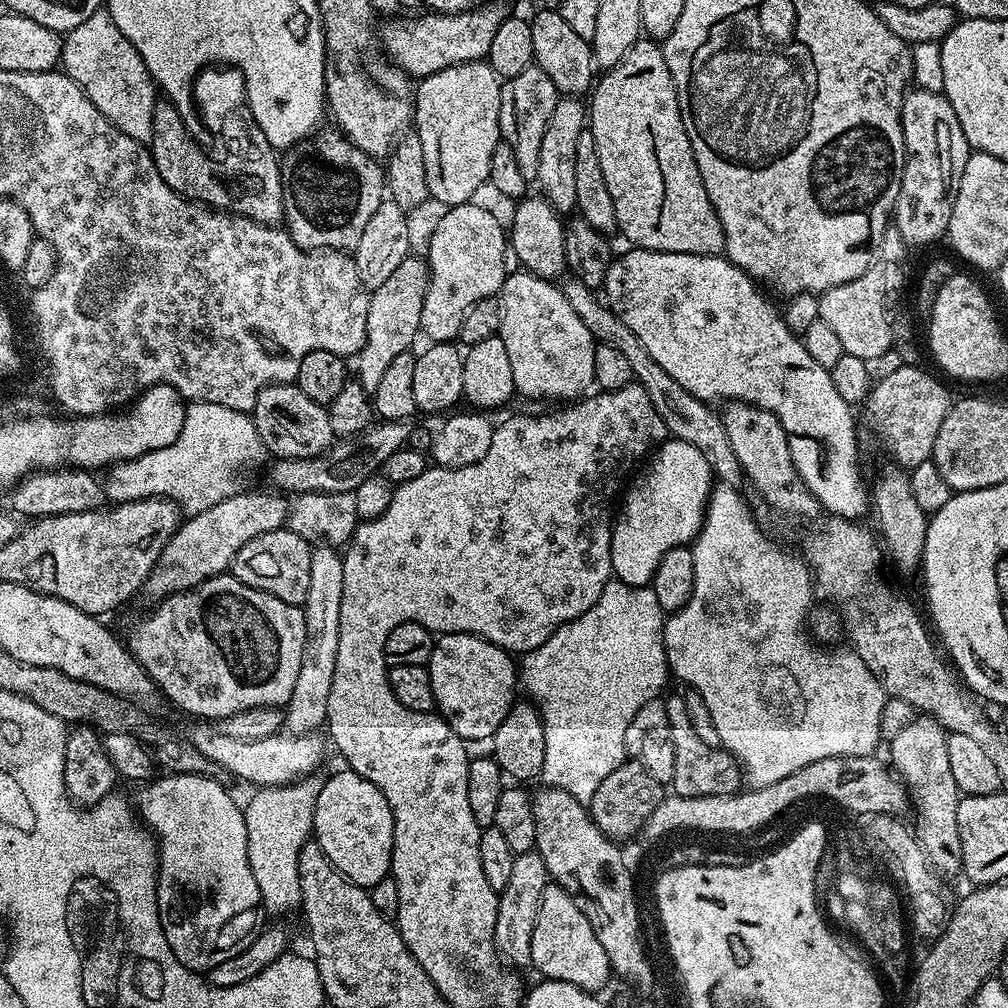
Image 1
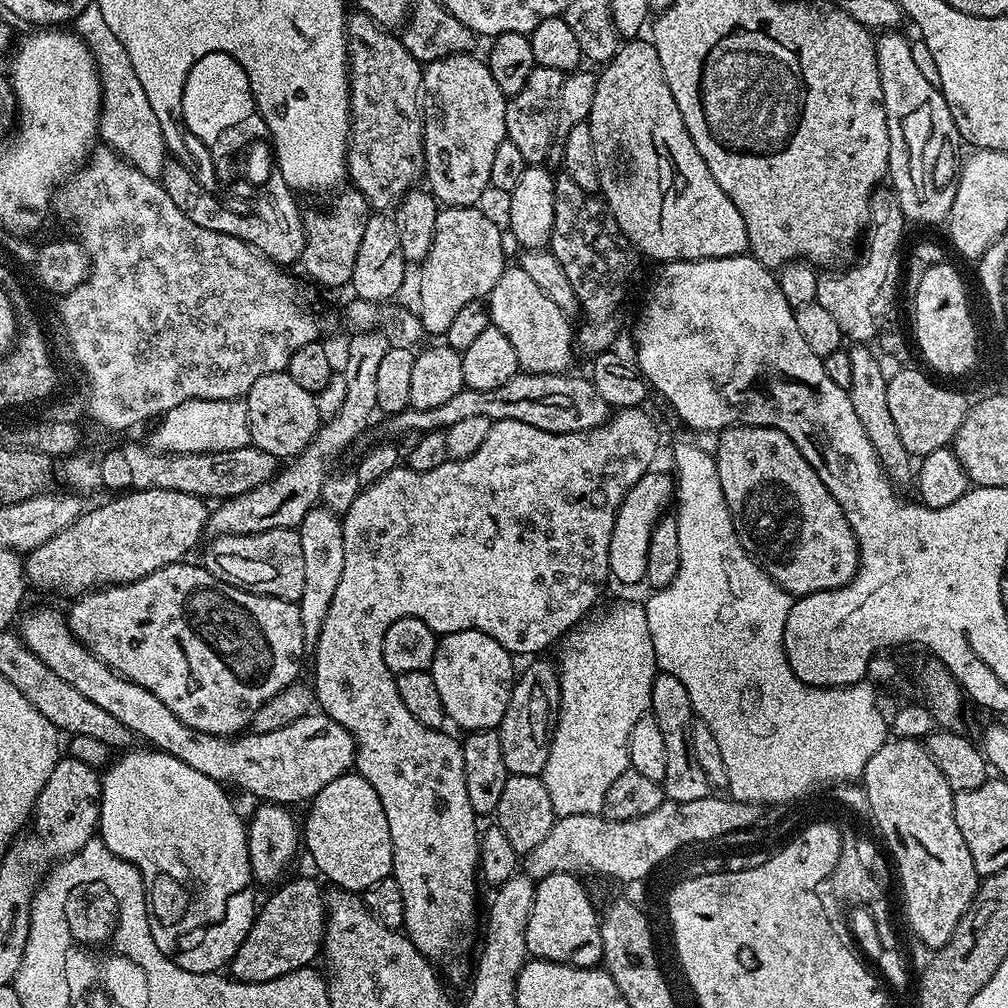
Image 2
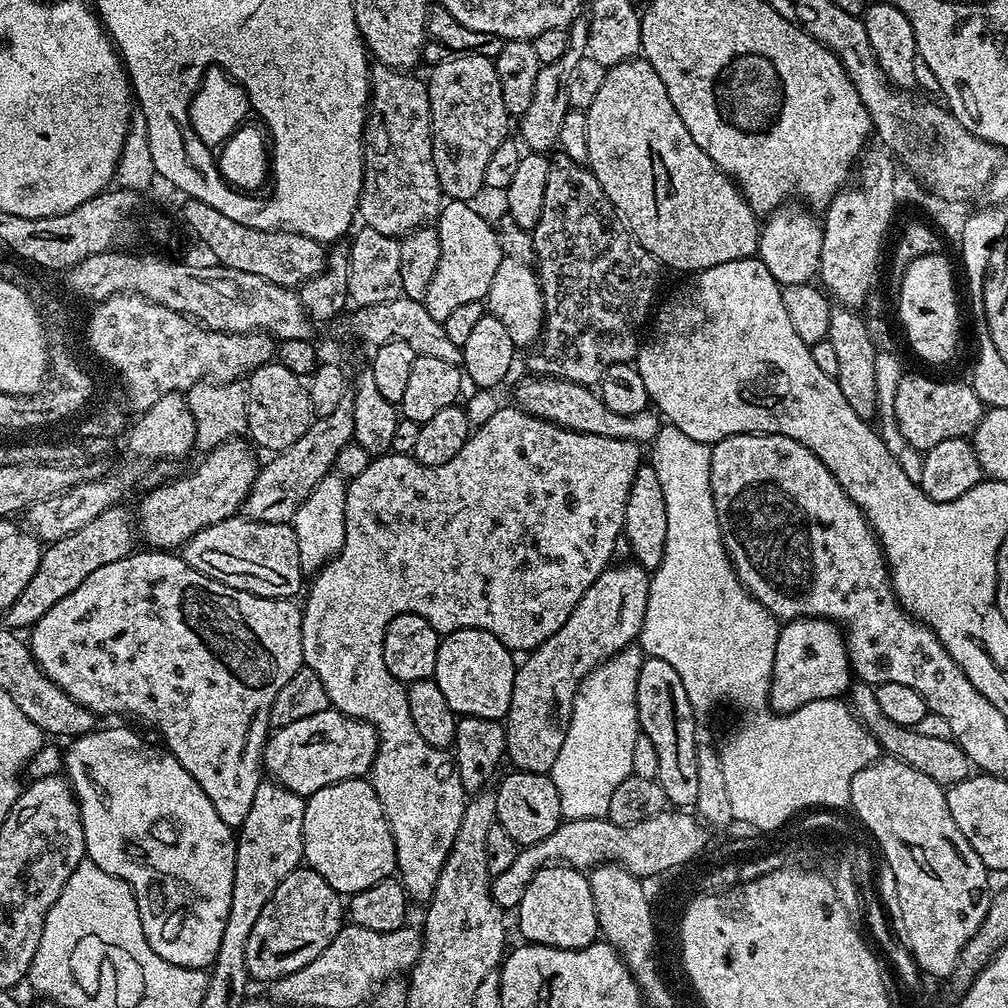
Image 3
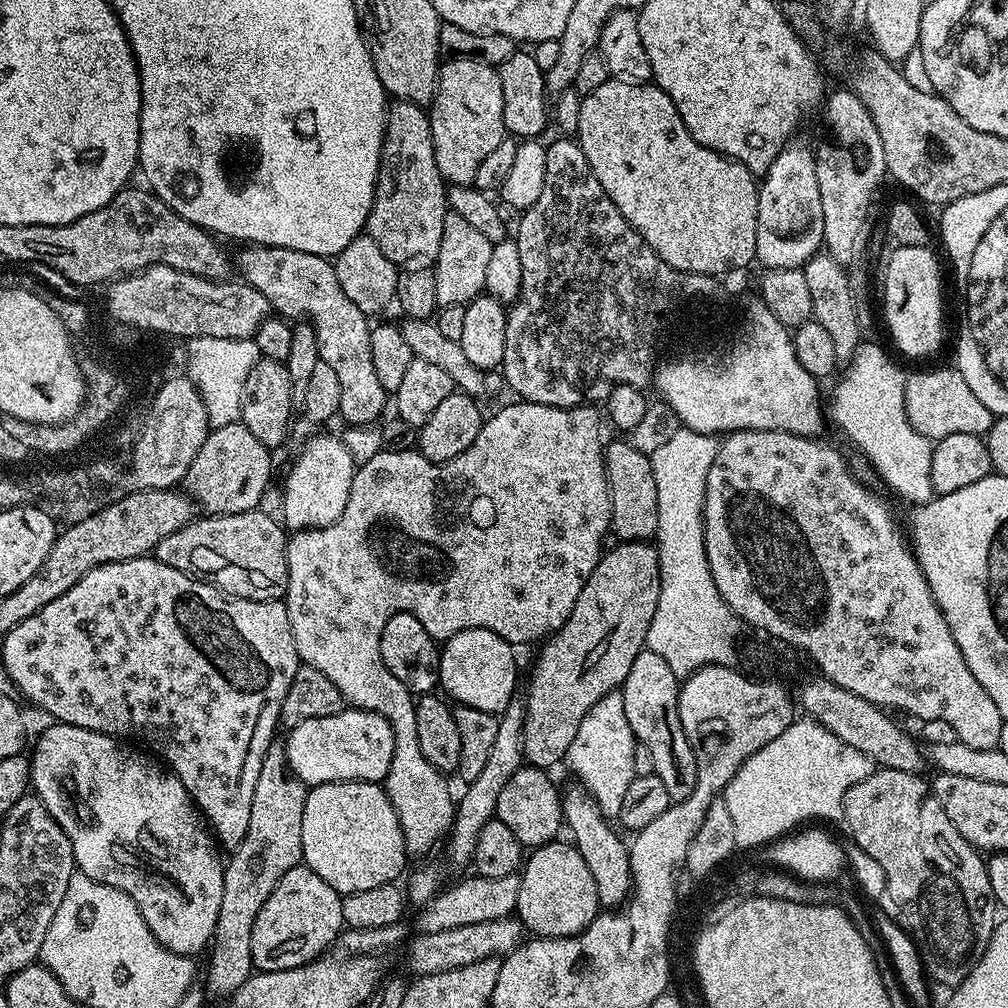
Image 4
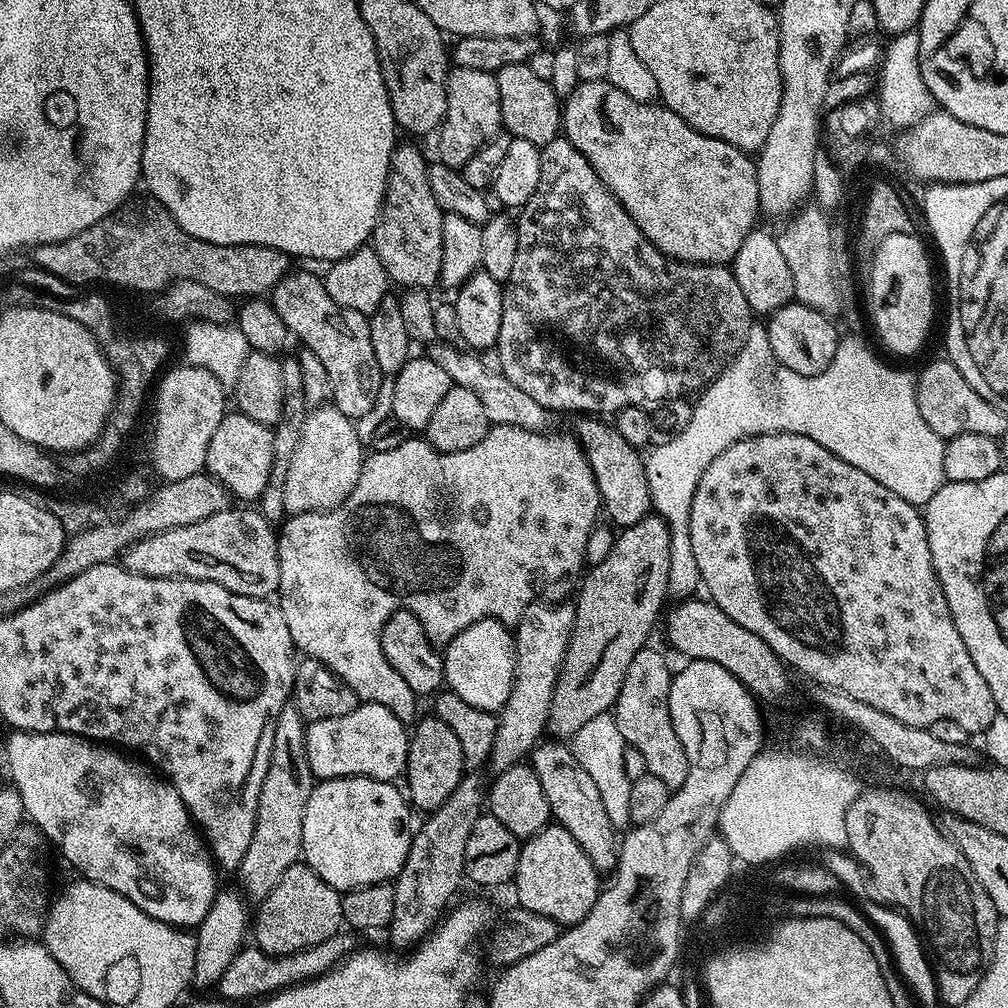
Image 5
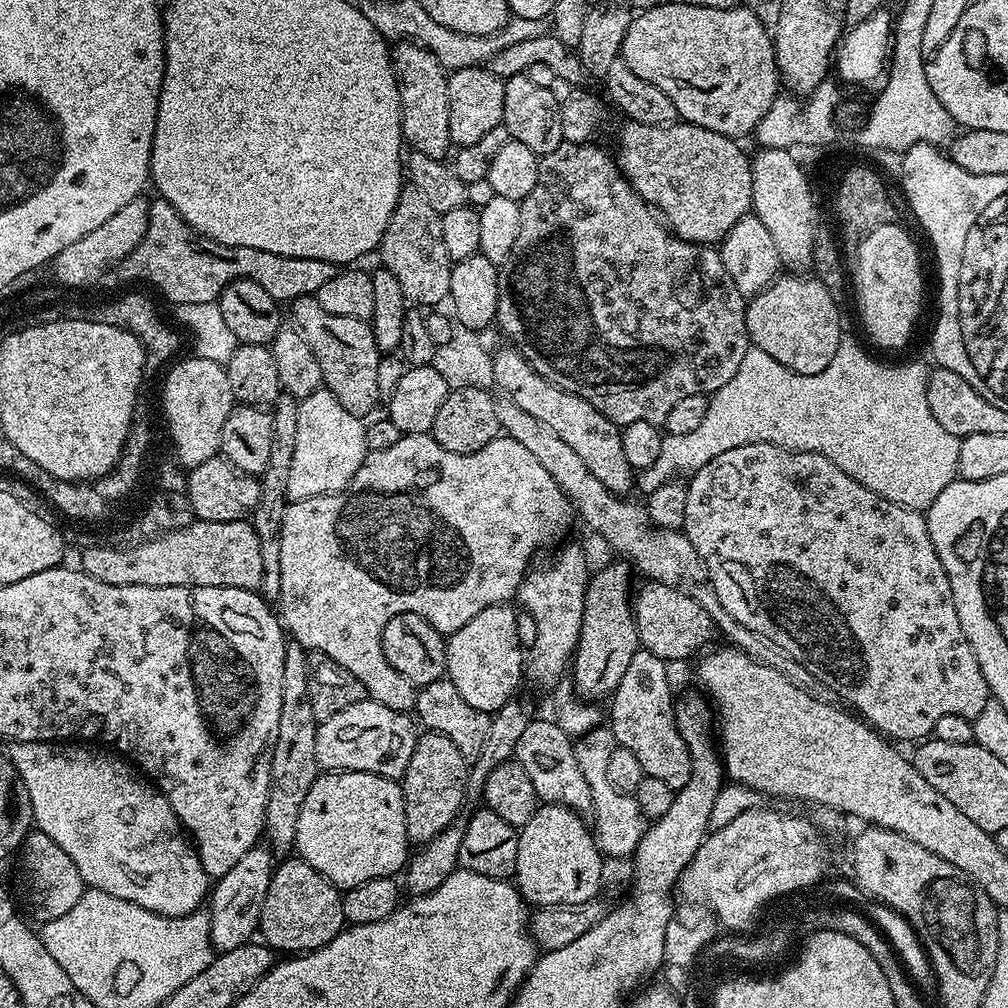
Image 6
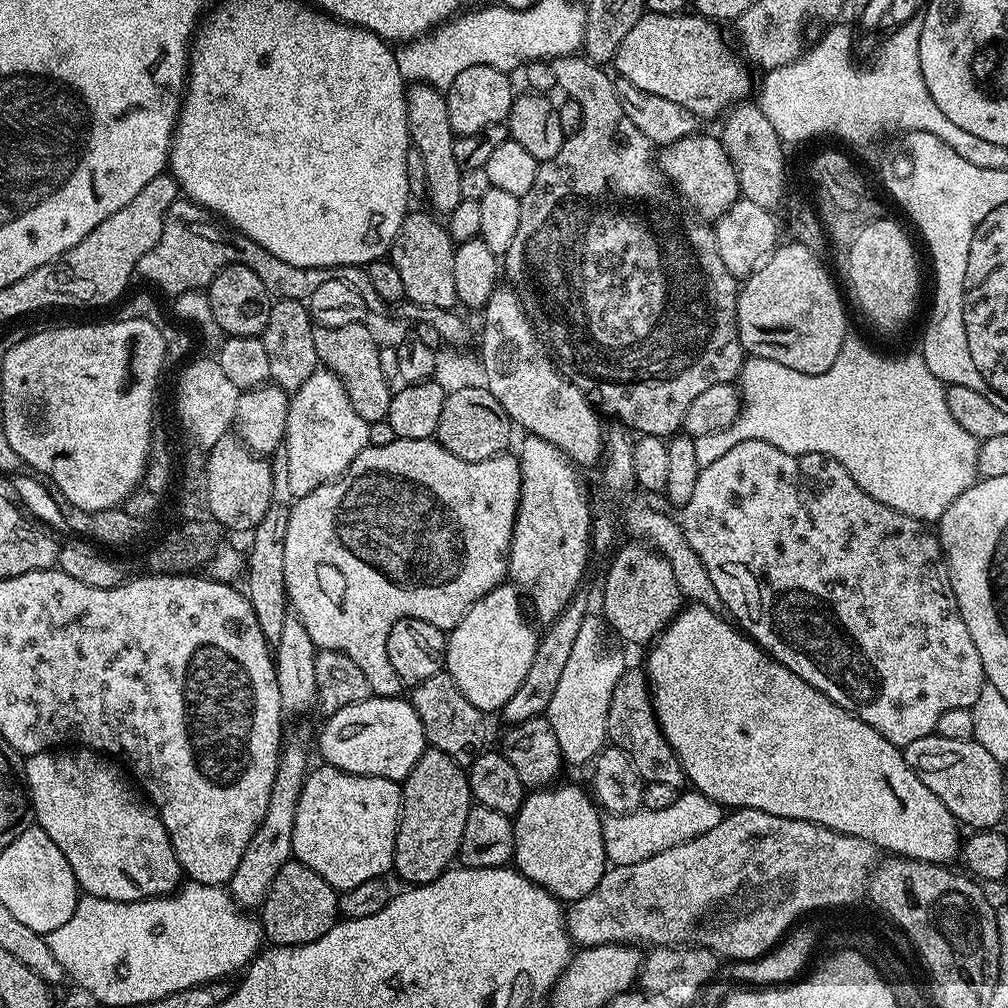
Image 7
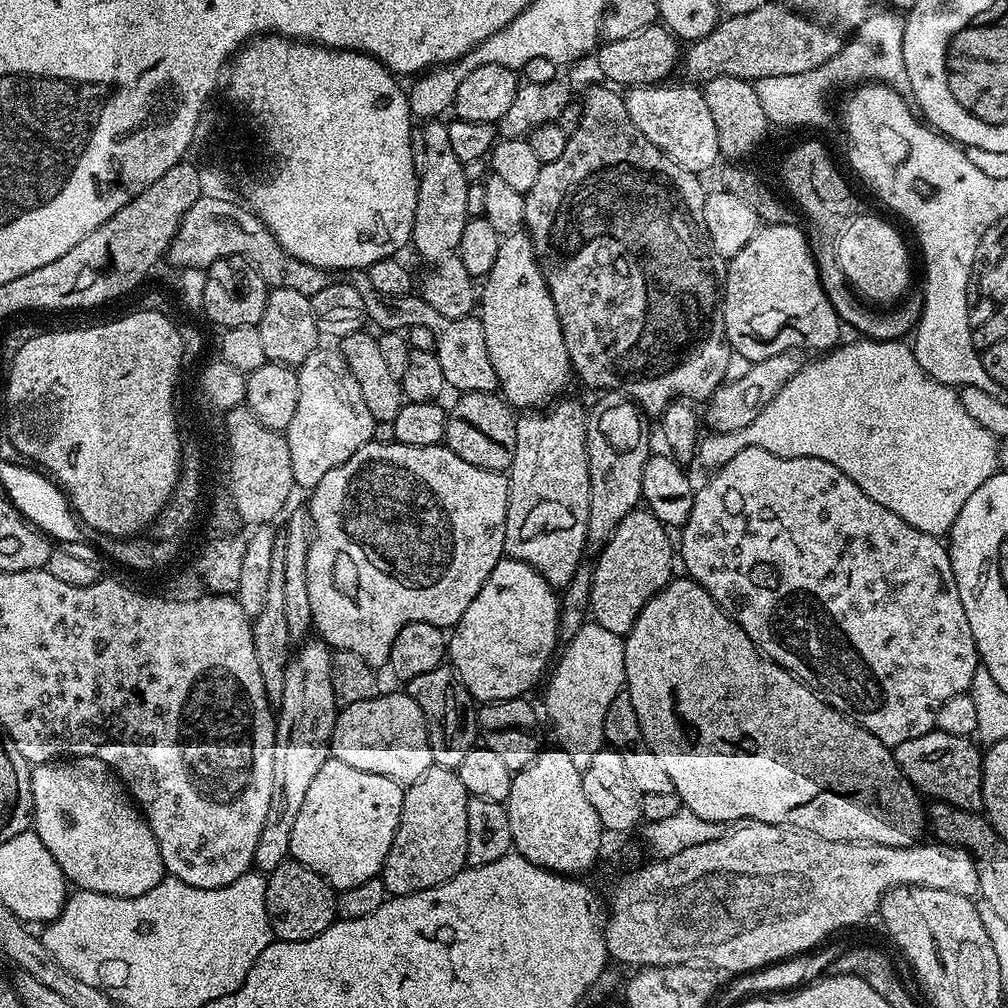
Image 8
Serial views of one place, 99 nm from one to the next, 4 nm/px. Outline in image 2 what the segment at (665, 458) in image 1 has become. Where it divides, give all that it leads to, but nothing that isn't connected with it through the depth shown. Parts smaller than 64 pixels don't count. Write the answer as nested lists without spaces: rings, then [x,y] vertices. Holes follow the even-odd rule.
[[[649,470],[626,494],[618,514],[614,518],[614,530],[610,534],[610,554],[608,571],[611,579],[620,584],[636,584],[644,580],[646,570],[646,550],[650,534],[660,517],[669,511],[674,500],[674,480],[664,472]]]

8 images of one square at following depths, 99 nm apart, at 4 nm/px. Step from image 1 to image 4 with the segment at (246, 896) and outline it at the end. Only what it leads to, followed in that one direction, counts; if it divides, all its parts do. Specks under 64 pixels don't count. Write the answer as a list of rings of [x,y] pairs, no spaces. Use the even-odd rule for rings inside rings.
[[[59,722],[49,723],[49,728],[40,736],[40,741],[36,744],[36,749],[30,752],[31,759],[31,791],[46,806],[46,810],[62,826],[66,838],[70,838],[70,846],[74,850],[74,858],[79,875],[86,878],[94,878],[102,881],[106,886],[114,886],[126,894],[138,906],[146,926],[158,938],[158,942],[164,948],[169,948],[174,954],[195,957],[196,952],[200,952],[209,947],[212,942],[212,936],[216,933],[216,923],[218,922],[218,910],[222,906],[222,882],[224,881],[225,861],[220,860],[216,853],[217,845],[214,843],[214,836],[206,827],[202,819],[202,813],[193,802],[191,794],[182,786],[182,782],[177,776],[173,776],[171,771],[165,770],[151,755],[143,751],[135,752],[127,743],[121,742],[117,737],[107,736],[101,732],[91,732],[82,726],[70,726]]]

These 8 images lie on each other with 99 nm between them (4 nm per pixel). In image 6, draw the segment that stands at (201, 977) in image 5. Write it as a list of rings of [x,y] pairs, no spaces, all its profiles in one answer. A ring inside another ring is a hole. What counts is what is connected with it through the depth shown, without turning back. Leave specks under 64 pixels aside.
[[[257,846],[246,850],[241,860],[211,885],[206,911],[210,922],[210,942],[217,953],[235,950],[257,935],[262,902],[266,898],[266,890],[270,890],[273,871],[273,853],[267,847]]]

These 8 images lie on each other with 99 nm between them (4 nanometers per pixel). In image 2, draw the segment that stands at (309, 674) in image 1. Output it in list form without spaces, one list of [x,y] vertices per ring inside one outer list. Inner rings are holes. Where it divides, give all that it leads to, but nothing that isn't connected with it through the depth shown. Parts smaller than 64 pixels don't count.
[[[317,506],[311,508],[306,518],[302,518],[298,531],[302,542],[302,566],[306,569],[306,582],[302,586],[302,598],[298,601],[298,607],[305,645],[315,646],[322,630],[322,622],[326,622],[326,610],[330,610],[330,598],[334,598],[334,590],[338,590],[342,566],[346,566],[344,526],[337,513]]]

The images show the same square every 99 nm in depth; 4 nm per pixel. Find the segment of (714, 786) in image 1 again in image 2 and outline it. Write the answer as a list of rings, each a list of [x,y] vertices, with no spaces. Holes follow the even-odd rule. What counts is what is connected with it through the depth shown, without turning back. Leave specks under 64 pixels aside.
[[[660,672],[652,683],[652,707],[650,715],[662,730],[662,742],[666,742],[666,778],[663,780],[664,794],[674,802],[698,802],[698,798],[709,795],[710,785],[702,766],[692,756],[690,747],[690,705],[686,686],[670,674]]]

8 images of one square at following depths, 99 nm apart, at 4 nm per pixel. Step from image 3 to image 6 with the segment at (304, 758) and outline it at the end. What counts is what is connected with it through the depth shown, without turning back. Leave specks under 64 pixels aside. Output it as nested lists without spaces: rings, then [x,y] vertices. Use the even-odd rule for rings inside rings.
[[[366,698],[354,706],[346,706],[346,710],[342,710],[342,714],[334,714],[334,718],[319,721],[316,729],[316,763],[329,772],[369,772],[399,781],[410,762],[410,754],[414,754],[418,735],[418,728],[415,727],[417,725],[411,715],[390,710],[390,706],[382,706],[378,701]]]

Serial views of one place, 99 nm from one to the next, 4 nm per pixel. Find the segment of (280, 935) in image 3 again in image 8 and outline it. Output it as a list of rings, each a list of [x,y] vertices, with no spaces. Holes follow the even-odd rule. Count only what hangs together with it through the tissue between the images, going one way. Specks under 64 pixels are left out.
[[[286,859],[273,872],[267,873],[266,914],[270,918],[272,935],[277,940],[309,940],[322,934],[337,919],[337,889],[331,888],[314,870],[294,859]]]

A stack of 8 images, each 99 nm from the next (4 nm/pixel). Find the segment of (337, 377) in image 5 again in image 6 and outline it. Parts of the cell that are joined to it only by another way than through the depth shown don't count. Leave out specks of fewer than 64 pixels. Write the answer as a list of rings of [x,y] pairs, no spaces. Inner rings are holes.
[[[315,295],[300,296],[291,301],[292,316],[295,327],[310,342],[310,350],[314,350],[314,358],[318,358],[318,366],[322,370],[323,387],[350,410],[350,414],[361,418],[375,410],[381,403],[378,394],[378,362],[381,350],[376,344],[369,321],[358,318],[345,318],[343,314],[330,314],[318,303]]]

